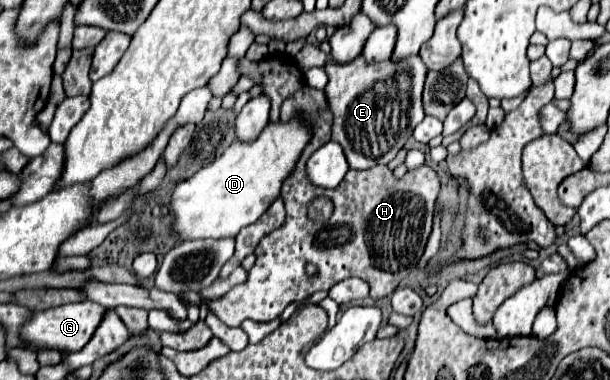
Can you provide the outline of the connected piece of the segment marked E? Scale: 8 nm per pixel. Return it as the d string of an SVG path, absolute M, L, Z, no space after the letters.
M359 55L351 63L327 61L325 71L329 77L325 93L329 109L335 115L331 139L343 147L351 169L365 171L375 165L387 165L425 117L421 105L425 63L419 55L381 63L367 63Z

